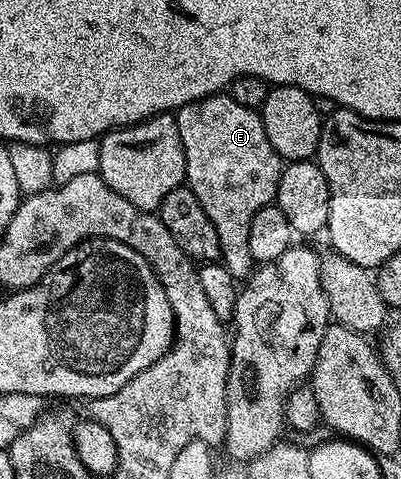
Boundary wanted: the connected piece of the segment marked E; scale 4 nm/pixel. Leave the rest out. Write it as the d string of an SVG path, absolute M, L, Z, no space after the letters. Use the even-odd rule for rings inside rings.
M225 92L188 103L177 110L176 116L186 156L185 184L204 207L204 215L212 219L212 227L216 227L220 264L236 282L245 282L256 268L248 240L252 219L256 211L275 204L284 168L282 156L268 143L261 112L236 103Z

